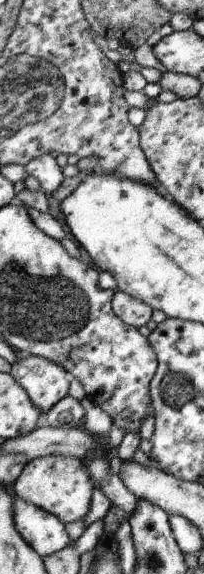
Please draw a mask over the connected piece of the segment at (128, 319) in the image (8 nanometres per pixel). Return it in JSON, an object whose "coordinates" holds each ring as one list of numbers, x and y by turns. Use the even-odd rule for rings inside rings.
{"coordinates":[[118,289,111,303,114,313,128,325,142,327,150,321,153,309,147,303]]}

